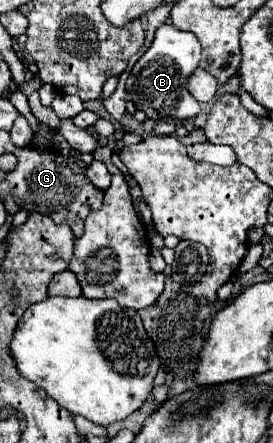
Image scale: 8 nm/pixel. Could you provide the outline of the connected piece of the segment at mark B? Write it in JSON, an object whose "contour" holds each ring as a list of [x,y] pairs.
{"contour":[[[162,24],[150,48],[140,56],[140,60],[134,64],[128,80],[126,80],[126,92],[130,100],[136,104],[138,110],[144,110],[148,118],[192,118],[198,116],[202,106],[188,94],[184,88],[188,76],[196,70],[200,62],[200,42],[190,32],[182,32],[172,24]]]}

